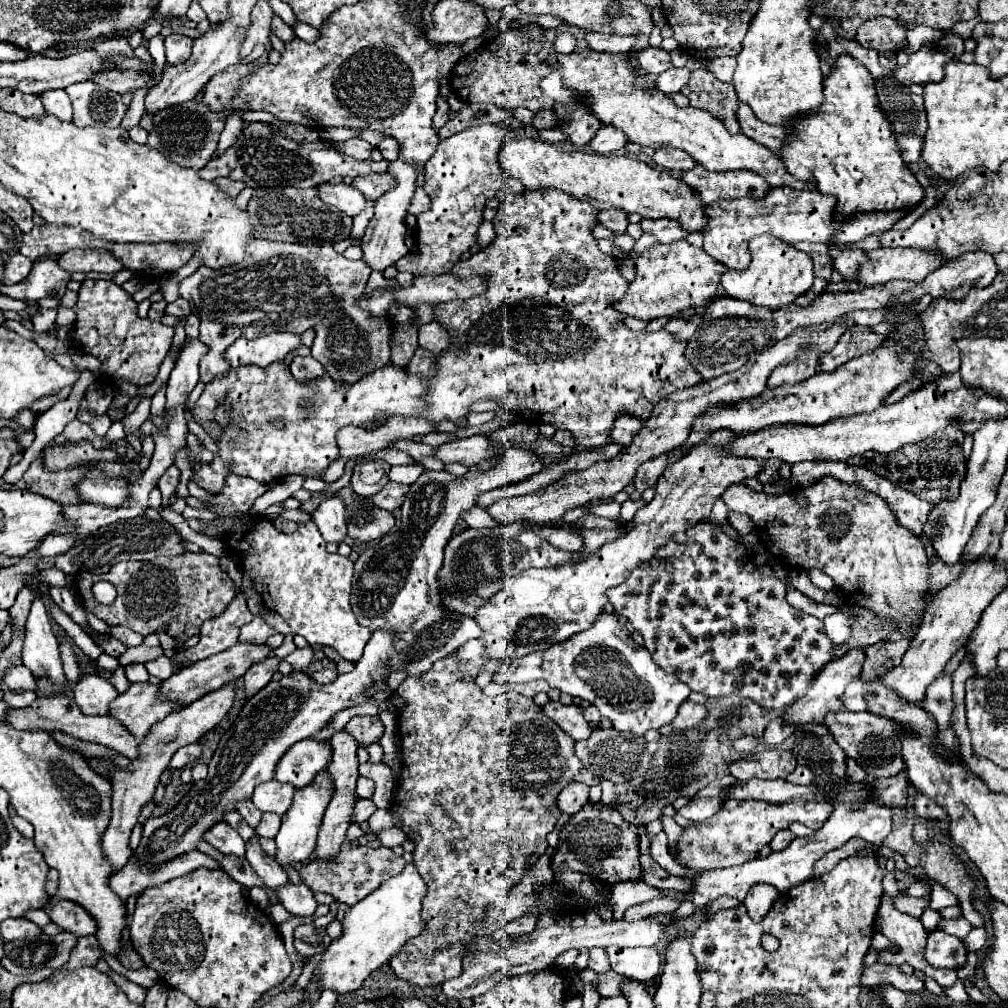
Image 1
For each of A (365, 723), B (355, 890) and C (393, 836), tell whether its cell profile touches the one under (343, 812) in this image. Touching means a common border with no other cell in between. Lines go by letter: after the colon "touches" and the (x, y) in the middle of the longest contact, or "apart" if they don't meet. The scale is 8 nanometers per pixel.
A: touches (352, 737)
B: touches (330, 859)
C: apart

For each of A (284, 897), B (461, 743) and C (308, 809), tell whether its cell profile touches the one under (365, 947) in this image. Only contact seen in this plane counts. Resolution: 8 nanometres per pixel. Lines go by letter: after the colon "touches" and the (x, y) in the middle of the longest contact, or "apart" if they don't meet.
A: apart
B: touches (421, 911)
C: apart

